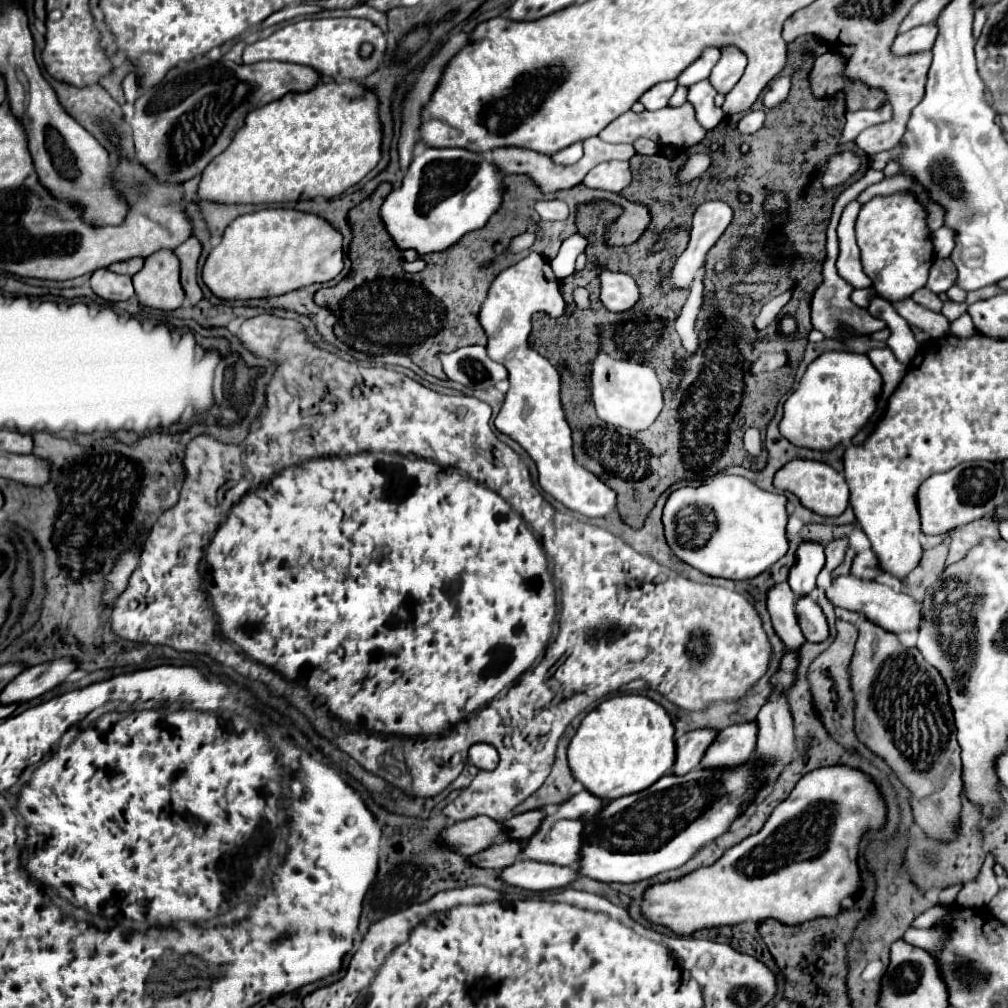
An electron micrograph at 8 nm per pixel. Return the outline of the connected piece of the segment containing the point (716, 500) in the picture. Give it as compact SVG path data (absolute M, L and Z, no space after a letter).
M717 475L711 483L699 487L681 487L675 489L663 507L663 527L665 539L671 551L685 561L687 565L723 579L751 579L769 569L775 561L779 561L787 553L787 499L777 493L769 493L753 485L749 479L739 475Z

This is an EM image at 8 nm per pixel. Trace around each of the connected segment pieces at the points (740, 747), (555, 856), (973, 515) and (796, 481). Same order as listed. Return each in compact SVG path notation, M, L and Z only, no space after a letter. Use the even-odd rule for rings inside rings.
M743 723L719 731L717 739L705 751L701 767L739 767L753 757L757 741L757 725Z
M581 791L575 797L571 797L569 801L565 801L557 813L543 817L539 829L523 843L521 855L533 861L541 861L541 863L549 863L549 861L561 861L555 865L567 865L567 867L575 867L577 859L579 859L579 847L581 847L581 831L587 819L591 819L599 809L603 807L603 801L593 797L589 791Z
M993 461L961 463L945 473L931 475L917 489L917 509L921 515L921 531L925 535L941 535L955 527L961 527L985 517L1005 501L1003 487L1005 487L1003 471Z
M793 459L789 463L785 463L773 479L773 485L779 491L789 491L793 493L803 507L819 513L819 515L827 515L827 517L837 517L841 515L847 505L849 505L849 487L845 483L845 477L839 475L831 465L821 463L821 461L807 461L807 459Z

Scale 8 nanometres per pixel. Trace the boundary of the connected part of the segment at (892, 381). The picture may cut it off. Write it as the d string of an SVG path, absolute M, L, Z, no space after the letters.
M885 347L885 349L869 349L865 355L875 365L875 369L883 375L883 381L885 381L883 383L883 399L887 401L891 397L893 389L905 377L907 367L895 359L895 355L893 355L893 351L889 347Z

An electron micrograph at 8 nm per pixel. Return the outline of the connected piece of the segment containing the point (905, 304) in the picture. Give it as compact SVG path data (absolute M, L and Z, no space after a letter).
M913 299L899 301L893 307L909 323L917 343L927 343L929 339L941 339L941 337L949 335L947 317L927 311L925 307L917 307L917 303Z

